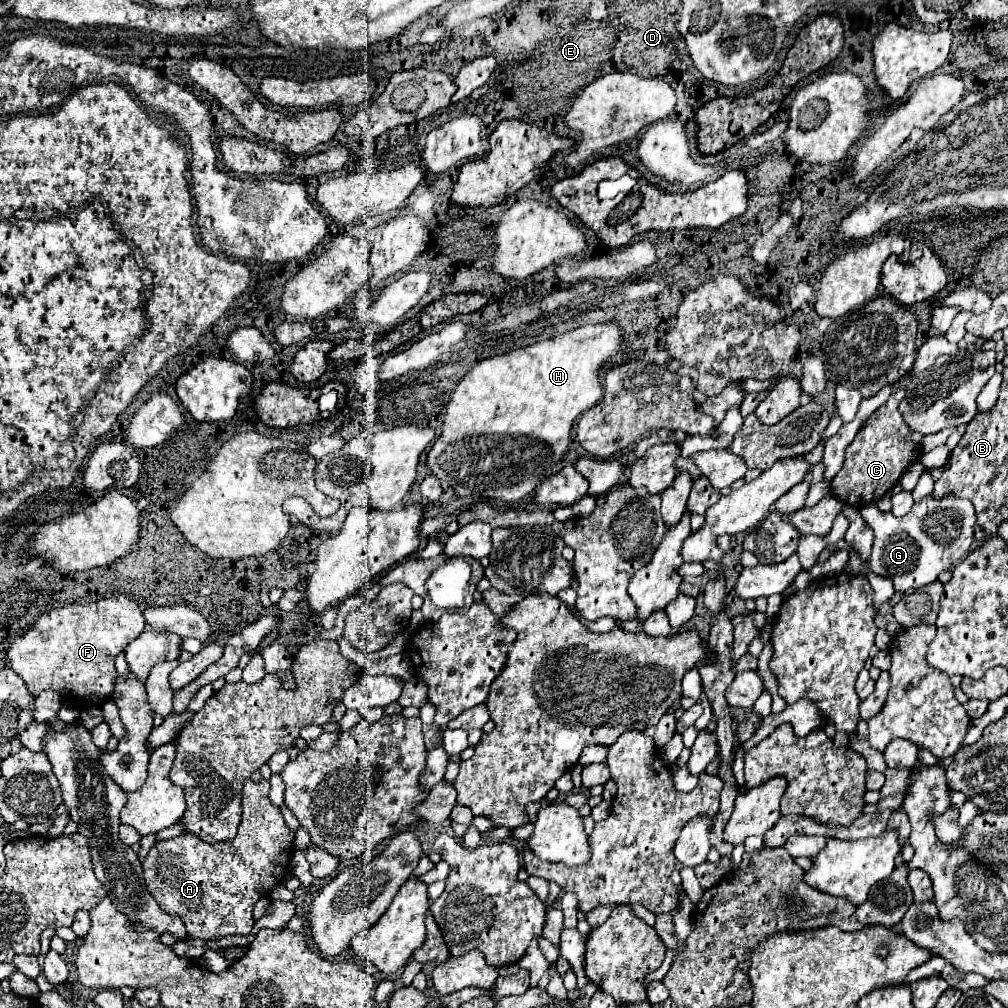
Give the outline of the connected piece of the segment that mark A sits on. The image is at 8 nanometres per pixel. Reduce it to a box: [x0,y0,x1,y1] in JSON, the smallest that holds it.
[142,779,296,941]

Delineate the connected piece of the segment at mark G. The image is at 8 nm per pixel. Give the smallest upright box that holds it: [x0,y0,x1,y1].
[860,493,974,593]

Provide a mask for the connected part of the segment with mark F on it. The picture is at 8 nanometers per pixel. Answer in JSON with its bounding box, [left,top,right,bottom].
[4,595,144,703]

